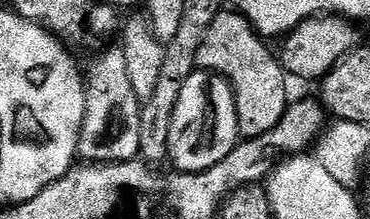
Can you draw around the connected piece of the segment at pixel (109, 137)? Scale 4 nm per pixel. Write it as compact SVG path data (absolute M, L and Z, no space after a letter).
M120 45L106 47L90 63L86 79L86 112L82 122L82 132L78 138L79 160L86 163L132 163L141 156L140 149L140 117L143 100L136 97L132 89L128 68L124 58L124 49Z

